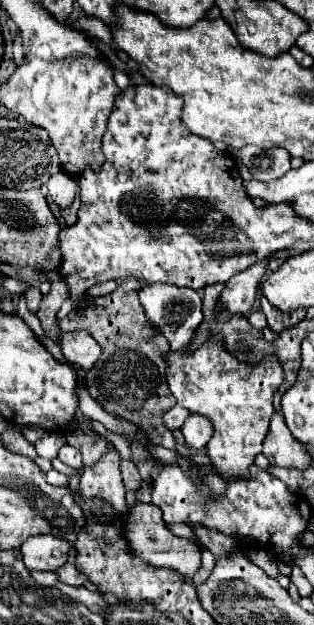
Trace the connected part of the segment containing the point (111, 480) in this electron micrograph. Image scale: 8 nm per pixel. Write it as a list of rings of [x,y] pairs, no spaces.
[[[110,446],[94,466],[86,466],[82,470],[80,492],[84,498],[102,498],[116,510],[124,510],[126,488],[120,474],[120,454],[114,446]]]

